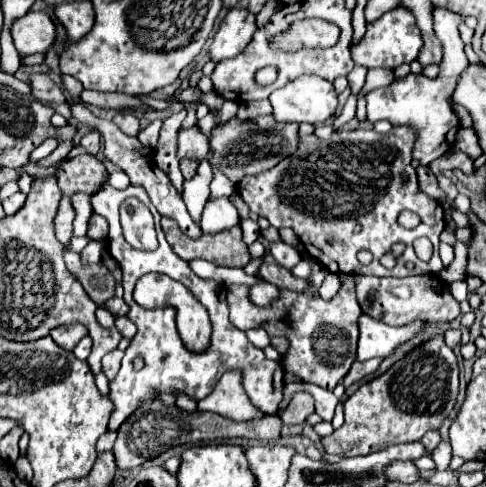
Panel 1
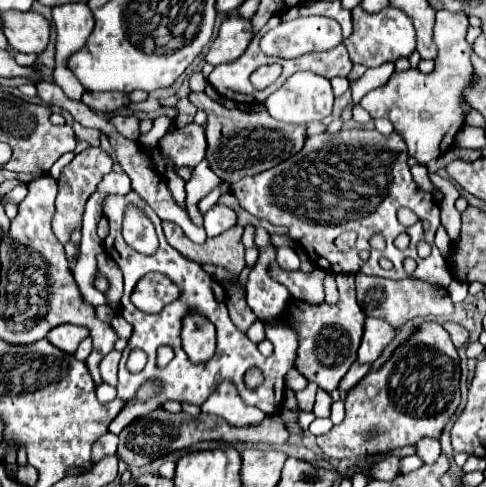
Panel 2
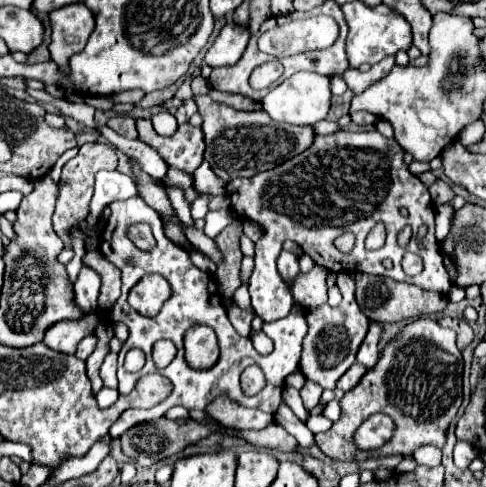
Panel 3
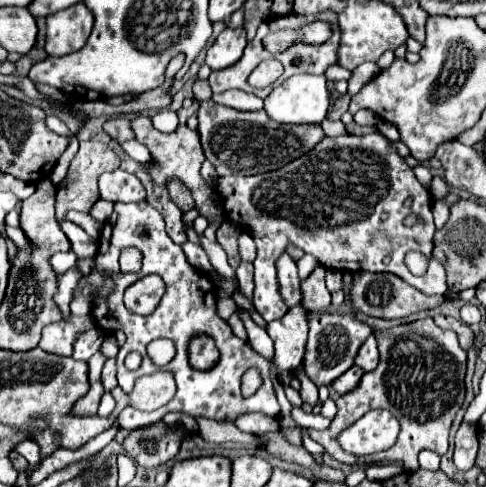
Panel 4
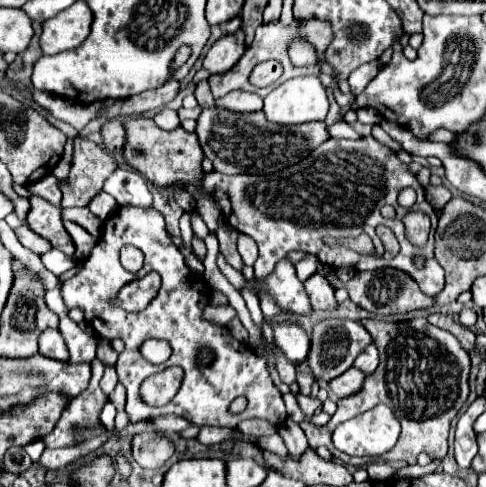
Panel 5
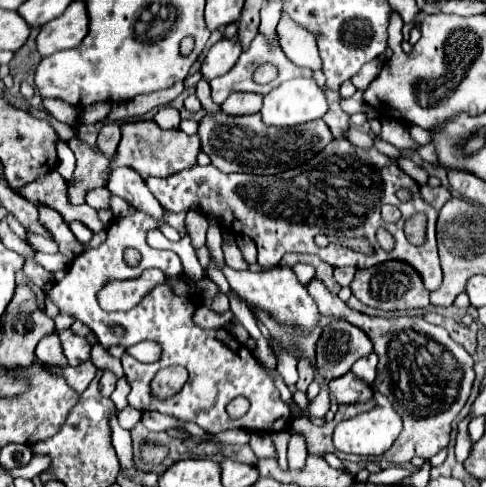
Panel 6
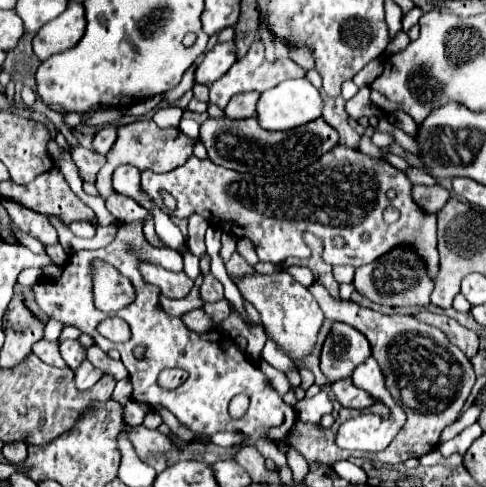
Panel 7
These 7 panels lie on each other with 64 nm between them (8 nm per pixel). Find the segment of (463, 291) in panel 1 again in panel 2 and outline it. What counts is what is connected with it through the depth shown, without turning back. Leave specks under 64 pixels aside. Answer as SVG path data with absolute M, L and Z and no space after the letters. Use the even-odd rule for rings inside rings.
M452 280L452 284L448 286L448 294L450 294L452 302L458 304L458 302L462 302L462 300L466 298L466 294L468 294L468 286L466 286L466 284L460 284L458 280Z

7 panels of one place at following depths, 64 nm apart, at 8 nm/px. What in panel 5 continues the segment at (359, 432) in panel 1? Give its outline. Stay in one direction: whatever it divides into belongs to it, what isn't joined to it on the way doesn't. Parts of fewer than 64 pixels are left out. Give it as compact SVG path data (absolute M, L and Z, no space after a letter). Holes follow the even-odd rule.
M364 318L358 322L370 332L380 352L380 366L376 368L372 376L366 378L362 392L358 392L356 396L338 400L338 410L326 426L316 428L310 422L300 422L300 428L304 430L310 448L316 450L318 446L326 446L336 458L340 458L342 462L348 462L346 454L332 448L334 428L342 420L358 416L382 402L398 412L398 420L402 424L402 432L396 446L390 452L386 452L382 458L406 462L406 464L416 464L416 456L422 452L426 452L432 458L444 458L448 450L450 422L460 412L460 408L464 406L470 394L468 352L460 346L460 342L448 330L428 324L426 318L410 318L404 322L382 322L382 320Z

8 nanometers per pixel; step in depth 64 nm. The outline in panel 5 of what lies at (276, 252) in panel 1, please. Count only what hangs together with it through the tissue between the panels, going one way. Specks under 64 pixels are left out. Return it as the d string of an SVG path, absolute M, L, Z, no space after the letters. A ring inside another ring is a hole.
M218 254L218 268L238 292L252 290L256 296L260 296L266 290L282 312L298 314L298 316L310 316L312 314L310 298L308 298L302 282L298 280L294 266L286 258L280 260L276 264L274 272L268 274L264 280L254 278L252 282L248 282L242 276L242 272L238 272L230 264L226 264L222 254Z

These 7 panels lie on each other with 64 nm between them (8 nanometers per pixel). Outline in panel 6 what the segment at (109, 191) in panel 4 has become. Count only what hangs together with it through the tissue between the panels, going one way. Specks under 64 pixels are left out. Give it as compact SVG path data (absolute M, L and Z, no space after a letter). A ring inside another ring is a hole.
M116 168L110 172L110 180L106 186L112 194L128 200L132 206L136 206L138 210L150 214L156 222L158 222L158 230L170 240L170 242L178 242L180 234L164 220L164 208L160 206L160 202L152 196L152 192L146 188L142 176L134 170L134 168Z

